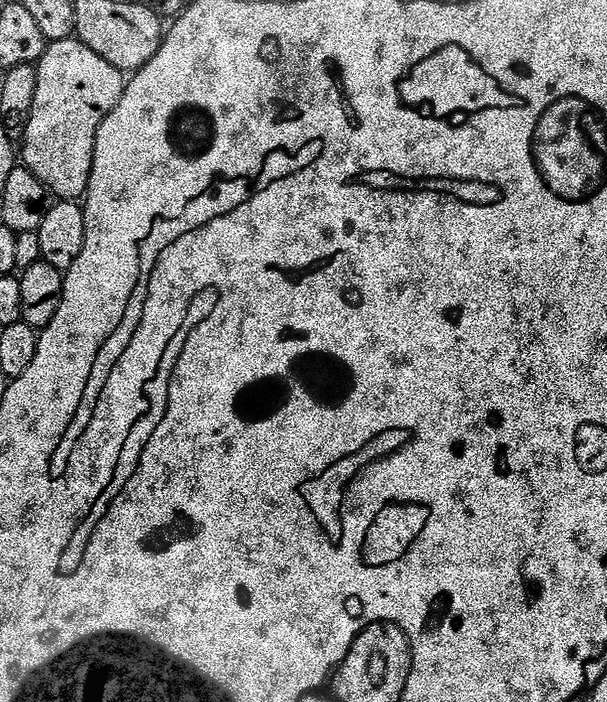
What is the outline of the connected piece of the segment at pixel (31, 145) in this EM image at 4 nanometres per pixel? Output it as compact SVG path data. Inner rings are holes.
M79 38L51 41L46 54L40 60L38 71L40 92L36 95L36 107L30 116L32 125L29 126L28 137L24 140L22 160L60 200L79 201L93 187L94 169L98 164L100 128L106 117L120 105L126 87L126 76L121 69L99 56Z

